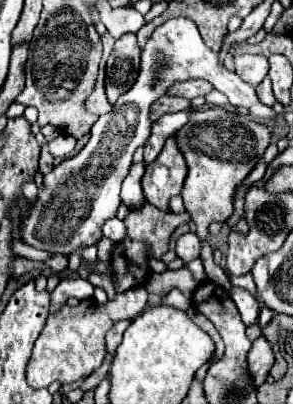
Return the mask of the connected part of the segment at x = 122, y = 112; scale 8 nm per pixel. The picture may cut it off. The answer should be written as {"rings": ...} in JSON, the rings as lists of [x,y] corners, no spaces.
{"rings":[[[184,17],[164,22],[154,30],[146,46],[142,48],[142,66],[136,84],[114,104],[110,114],[96,120],[90,132],[88,144],[72,158],[62,160],[46,174],[44,188],[38,192],[36,204],[24,216],[22,240],[34,248],[48,250],[52,254],[70,254],[78,246],[92,246],[102,238],[102,222],[116,216],[120,206],[120,184],[132,164],[132,154],[150,138],[152,120],[150,106],[154,100],[164,96],[174,82],[188,78],[204,78],[214,84],[216,90],[224,92],[232,106],[248,108],[254,118],[276,118],[270,106],[258,102],[252,86],[246,86],[234,72],[222,62],[220,54],[210,50],[196,24]]]}

